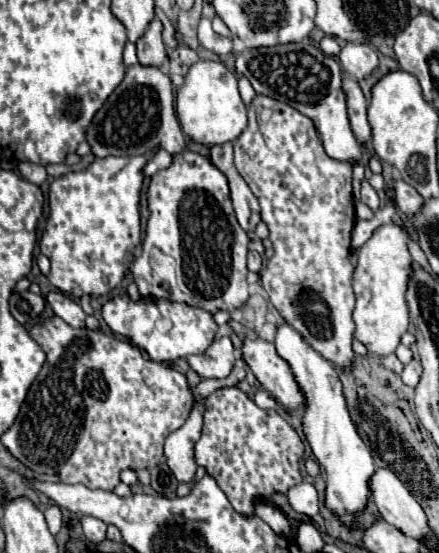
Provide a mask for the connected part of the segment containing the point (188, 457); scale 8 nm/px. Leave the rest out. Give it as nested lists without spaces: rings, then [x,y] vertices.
[[[196,402],[186,424],[176,432],[172,432],[164,444],[168,466],[180,482],[190,482],[198,468],[194,460],[194,444],[198,442],[202,432],[202,412],[204,412],[204,402]]]

